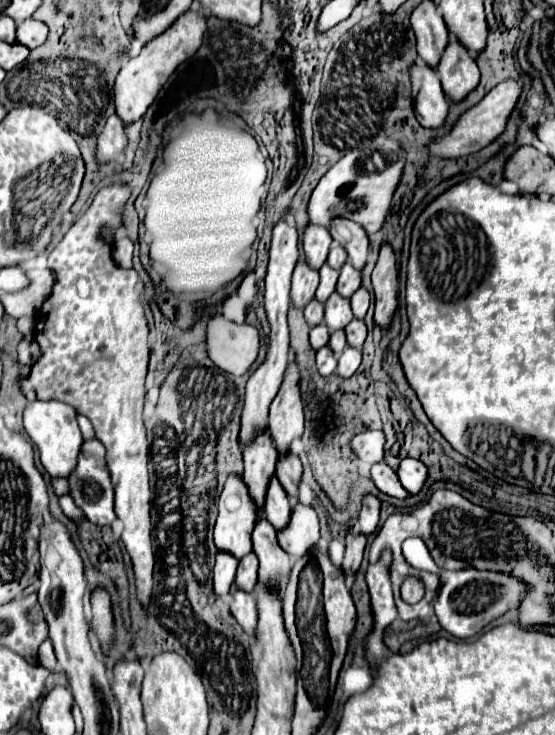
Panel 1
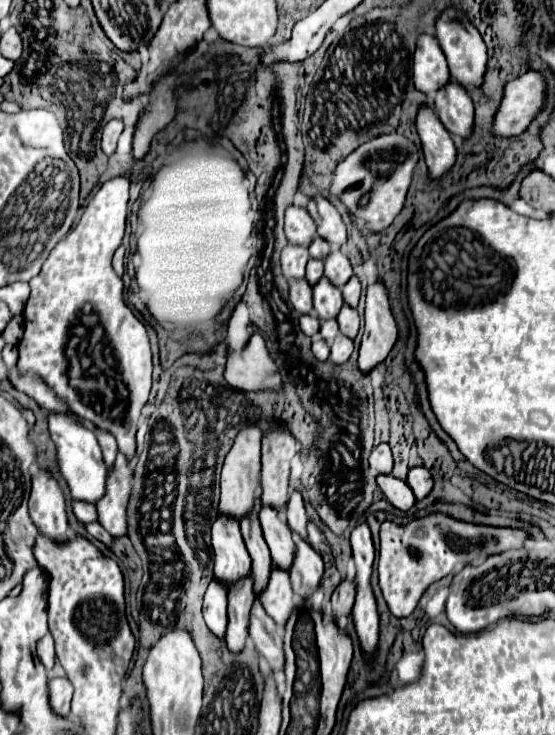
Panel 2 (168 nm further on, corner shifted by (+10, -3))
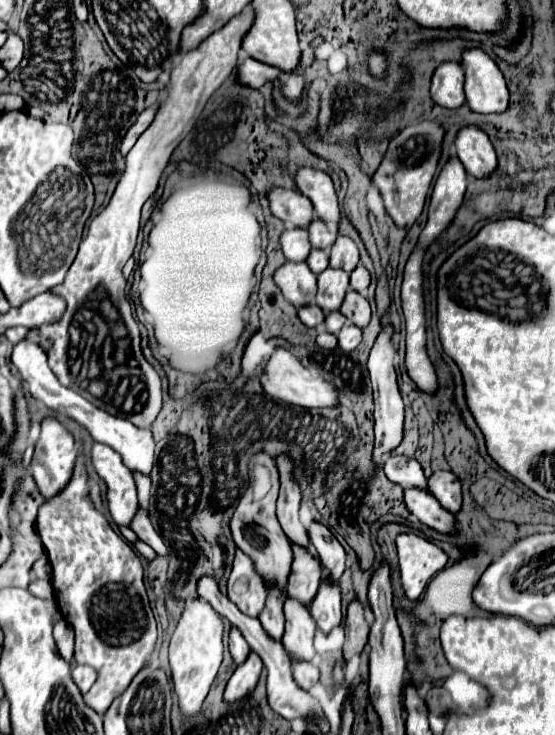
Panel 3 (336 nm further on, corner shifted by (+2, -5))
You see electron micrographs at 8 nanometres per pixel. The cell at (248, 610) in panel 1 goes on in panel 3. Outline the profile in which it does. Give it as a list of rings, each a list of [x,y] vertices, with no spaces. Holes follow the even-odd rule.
[[[292,659],[292,661],[290,661],[290,665],[292,665],[294,681],[296,681],[296,683],[298,683],[298,687],[302,687],[302,689],[310,689],[310,687],[318,681],[318,677],[320,677],[318,669],[316,669],[316,667],[312,667],[312,663],[308,663],[308,661]]]

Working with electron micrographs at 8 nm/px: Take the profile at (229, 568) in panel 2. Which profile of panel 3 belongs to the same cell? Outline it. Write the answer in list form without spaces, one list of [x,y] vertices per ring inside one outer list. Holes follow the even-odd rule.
[[[236,549],[232,573],[228,577],[228,599],[248,617],[258,617],[260,609],[264,607],[266,597],[266,583],[256,573],[252,559]]]

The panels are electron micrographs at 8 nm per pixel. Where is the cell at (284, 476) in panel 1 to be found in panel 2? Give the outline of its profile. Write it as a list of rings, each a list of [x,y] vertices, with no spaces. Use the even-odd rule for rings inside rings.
[[[298,491],[290,493],[290,501],[288,501],[288,509],[286,509],[286,519],[288,519],[288,527],[296,535],[300,535],[302,539],[308,539],[308,535],[306,535],[308,515],[306,515],[306,509],[304,509],[302,495]]]

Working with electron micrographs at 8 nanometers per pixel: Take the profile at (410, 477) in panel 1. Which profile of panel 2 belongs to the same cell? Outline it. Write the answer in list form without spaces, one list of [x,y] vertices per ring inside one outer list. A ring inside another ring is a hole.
[[[414,467],[408,473],[408,485],[414,491],[416,499],[422,501],[432,491],[434,479],[432,479],[432,475],[430,475],[430,471],[426,467]]]

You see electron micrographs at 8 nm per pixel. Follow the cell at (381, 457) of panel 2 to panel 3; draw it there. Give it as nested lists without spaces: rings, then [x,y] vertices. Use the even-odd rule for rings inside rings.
[[[394,455],[384,463],[384,473],[390,481],[402,485],[402,487],[420,487],[426,489],[426,477],[422,473],[422,467],[416,459]]]

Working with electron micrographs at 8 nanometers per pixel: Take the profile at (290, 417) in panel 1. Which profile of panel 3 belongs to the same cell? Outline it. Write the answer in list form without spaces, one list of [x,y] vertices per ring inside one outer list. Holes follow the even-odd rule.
[[[280,453],[276,457],[276,467],[280,473],[280,495],[278,495],[278,509],[276,509],[278,521],[292,543],[298,543],[302,547],[310,547],[306,529],[298,519],[300,487],[298,487],[294,473],[292,473],[294,461],[288,453]]]

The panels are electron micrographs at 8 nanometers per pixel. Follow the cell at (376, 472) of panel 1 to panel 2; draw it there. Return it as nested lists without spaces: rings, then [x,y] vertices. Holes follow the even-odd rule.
[[[378,475],[378,487],[382,489],[384,497],[400,511],[408,511],[416,503],[412,489],[402,479],[396,479],[392,475]]]

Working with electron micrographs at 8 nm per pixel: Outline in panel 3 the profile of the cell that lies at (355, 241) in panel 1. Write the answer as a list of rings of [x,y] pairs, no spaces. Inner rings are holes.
[[[310,167],[298,169],[294,179],[296,179],[300,193],[304,193],[314,203],[318,217],[324,223],[334,223],[338,227],[342,213],[340,213],[340,205],[338,205],[332,179],[326,173],[310,169]]]

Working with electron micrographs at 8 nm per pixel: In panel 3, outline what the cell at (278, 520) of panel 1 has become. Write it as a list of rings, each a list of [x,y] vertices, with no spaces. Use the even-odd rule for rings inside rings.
[[[292,543],[292,553],[294,553],[294,559],[292,559],[292,569],[288,575],[286,589],[290,597],[308,605],[308,601],[316,593],[316,585],[320,585],[322,565],[318,557],[314,557],[308,549],[296,543]]]

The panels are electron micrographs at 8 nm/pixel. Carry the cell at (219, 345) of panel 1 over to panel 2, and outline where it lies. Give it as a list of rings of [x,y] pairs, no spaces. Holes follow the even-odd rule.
[[[260,333],[252,335],[240,353],[228,353],[226,381],[242,391],[282,391],[282,375]]]

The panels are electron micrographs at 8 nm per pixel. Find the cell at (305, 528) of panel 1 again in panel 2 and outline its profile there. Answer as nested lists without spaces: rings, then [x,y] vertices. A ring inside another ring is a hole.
[[[296,537],[296,559],[292,565],[292,589],[300,599],[312,599],[312,595],[318,591],[320,581],[324,575],[324,563],[320,553],[308,543]]]

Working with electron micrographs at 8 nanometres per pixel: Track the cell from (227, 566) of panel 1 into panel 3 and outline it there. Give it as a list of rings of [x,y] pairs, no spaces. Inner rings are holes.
[[[230,627],[230,641],[228,641],[228,649],[230,649],[230,655],[234,659],[236,665],[240,665],[240,661],[244,661],[244,657],[250,653],[250,647],[248,643],[244,641],[242,633],[236,629],[236,627]]]

